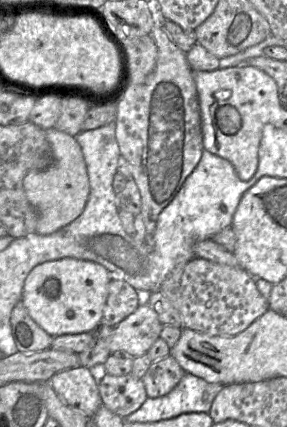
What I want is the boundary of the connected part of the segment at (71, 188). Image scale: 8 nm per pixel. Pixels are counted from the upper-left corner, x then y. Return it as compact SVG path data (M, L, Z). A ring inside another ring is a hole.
M56 128L45 130L53 162L45 170L29 171L23 179L27 199L38 214L35 233L49 235L75 220L84 210L90 185L84 156L74 136Z

